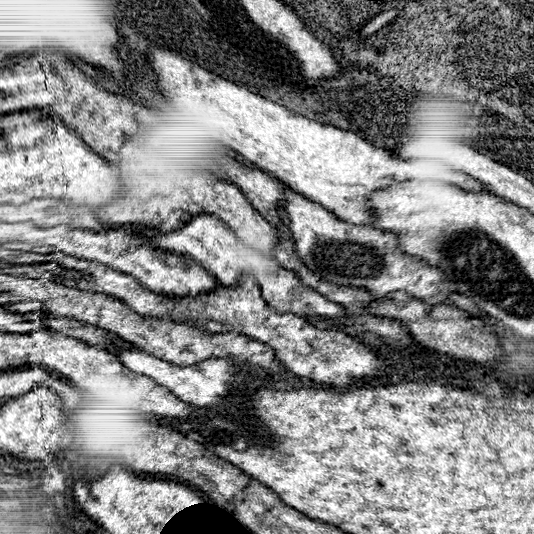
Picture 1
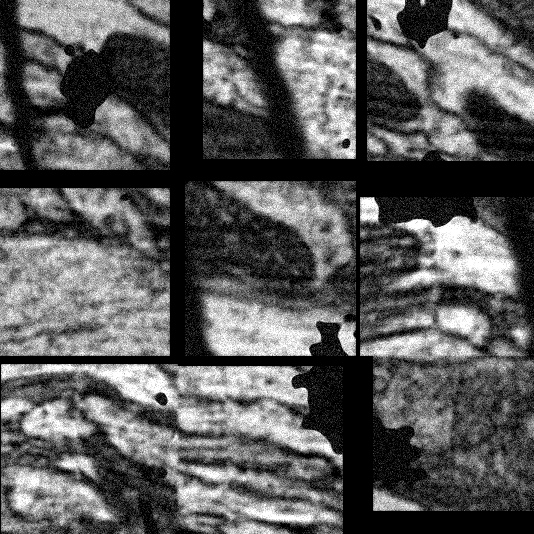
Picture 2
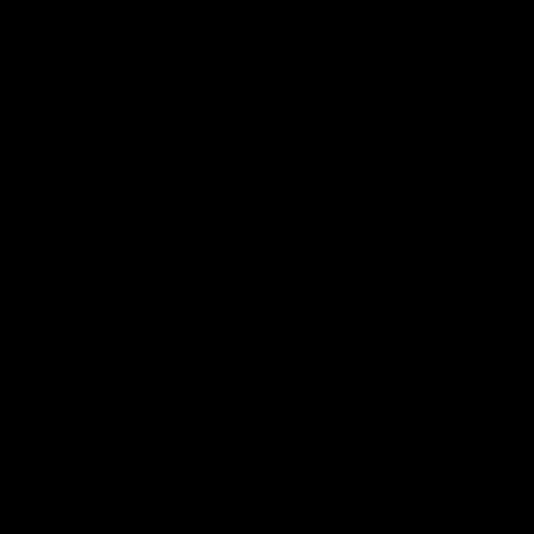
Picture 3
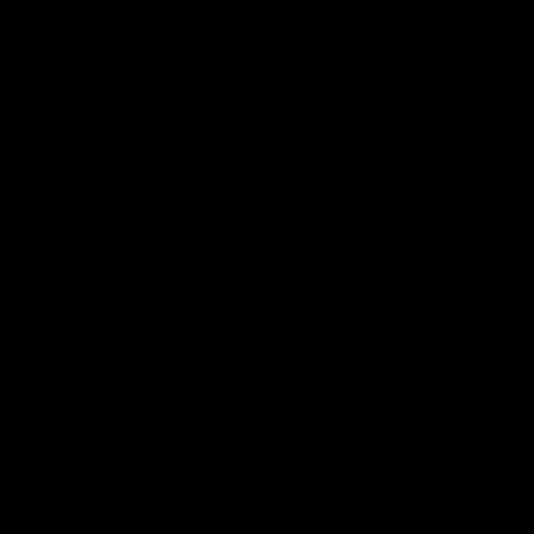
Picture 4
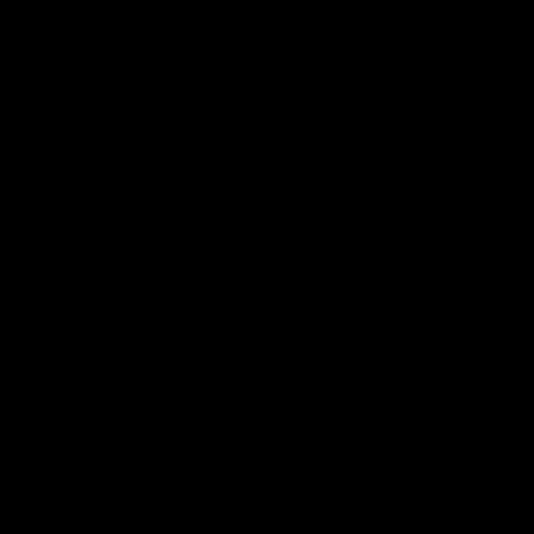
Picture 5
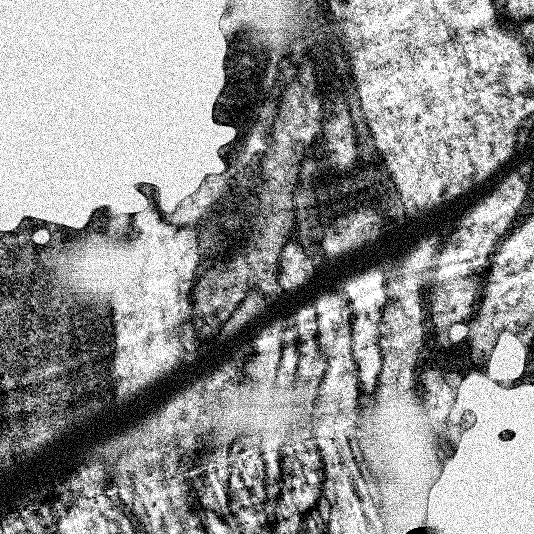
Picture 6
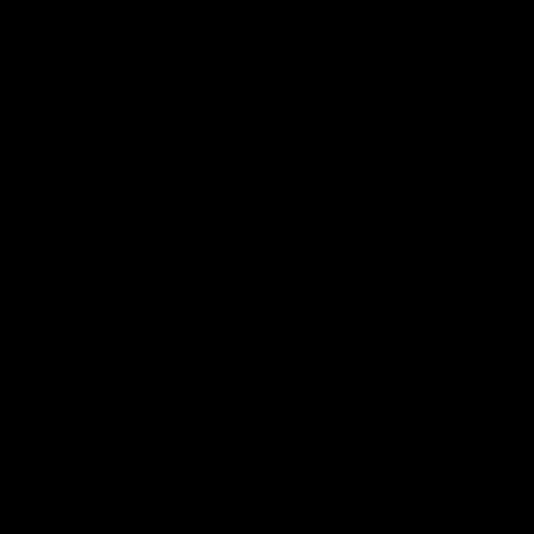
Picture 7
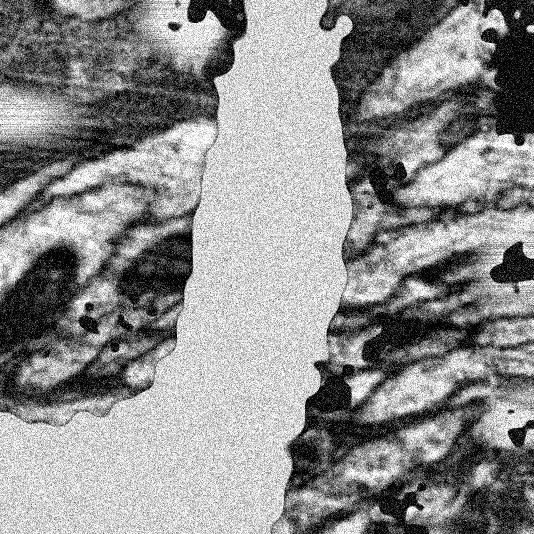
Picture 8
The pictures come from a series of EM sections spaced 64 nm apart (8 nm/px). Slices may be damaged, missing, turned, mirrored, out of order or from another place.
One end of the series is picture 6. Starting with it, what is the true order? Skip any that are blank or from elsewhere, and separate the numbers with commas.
6, 1, 8, 2

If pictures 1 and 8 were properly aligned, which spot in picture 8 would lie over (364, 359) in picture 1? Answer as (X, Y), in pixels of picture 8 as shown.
(146, 367)

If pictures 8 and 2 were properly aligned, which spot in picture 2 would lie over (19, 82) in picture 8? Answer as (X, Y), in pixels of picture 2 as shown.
(501, 422)

